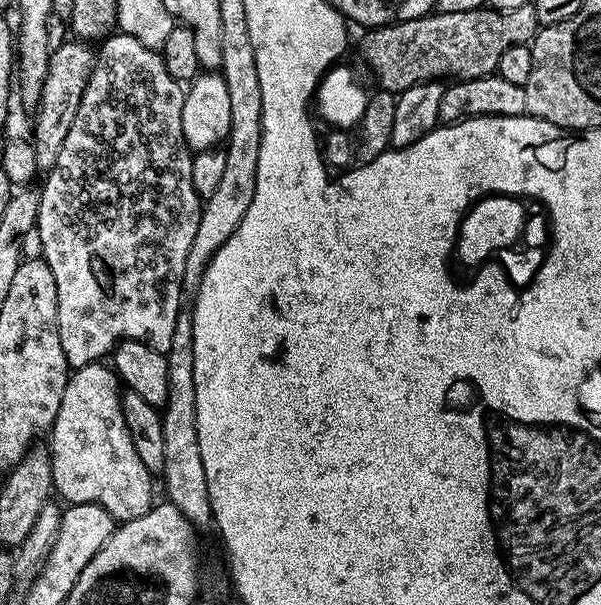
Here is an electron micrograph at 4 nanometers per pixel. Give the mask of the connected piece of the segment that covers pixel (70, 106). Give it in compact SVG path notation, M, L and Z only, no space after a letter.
M64 42L51 51L48 74L44 78L42 97L38 99L36 109L38 117L34 120L34 136L32 135L35 150L33 163L42 167L42 170L53 168L56 158L60 158L60 146L64 146L64 138L68 138L68 129L76 118L76 110L80 110L80 98L84 98L84 90L95 63L95 49L86 42Z

